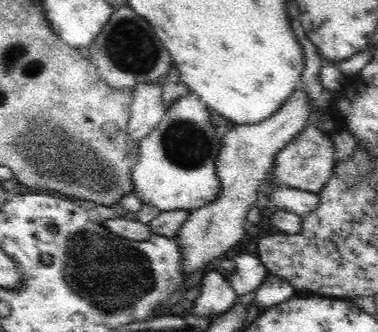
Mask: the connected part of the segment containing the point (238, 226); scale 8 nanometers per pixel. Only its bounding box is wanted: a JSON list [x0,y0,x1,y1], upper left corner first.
[176,87,312,279]

